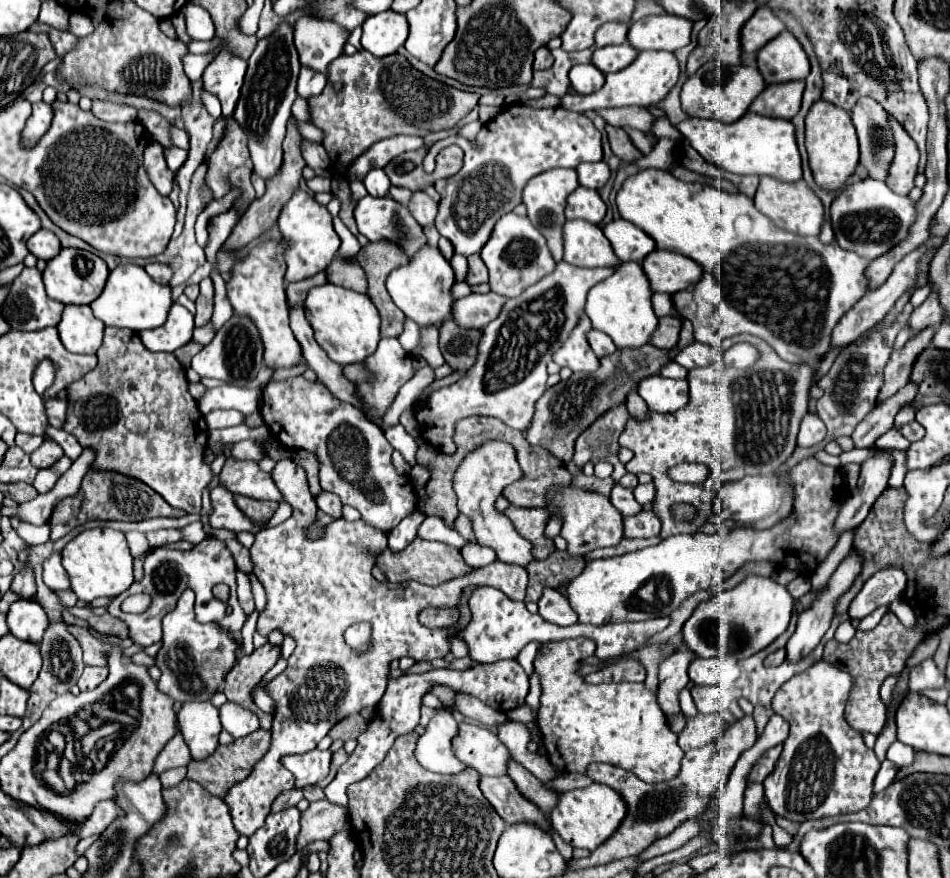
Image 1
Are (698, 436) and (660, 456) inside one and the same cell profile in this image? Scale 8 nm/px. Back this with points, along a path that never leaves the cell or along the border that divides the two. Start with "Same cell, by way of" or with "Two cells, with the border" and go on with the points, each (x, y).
Same cell, by way of (667, 451)

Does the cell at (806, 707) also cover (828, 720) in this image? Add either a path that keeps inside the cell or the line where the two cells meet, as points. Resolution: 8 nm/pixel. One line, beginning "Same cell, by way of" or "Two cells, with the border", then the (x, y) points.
Same cell, by way of (817, 712)

